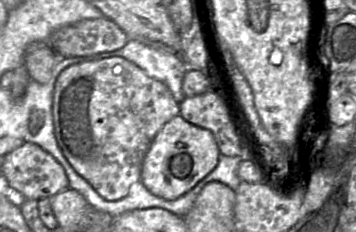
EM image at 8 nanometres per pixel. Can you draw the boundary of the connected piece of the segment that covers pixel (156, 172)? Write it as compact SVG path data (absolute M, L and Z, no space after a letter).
M175 116L156 134L143 159L140 182L156 197L176 200L195 187L218 164L219 148L213 134Z

